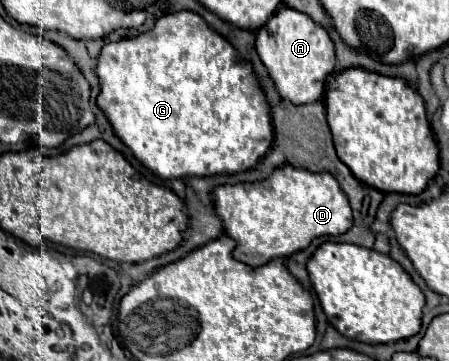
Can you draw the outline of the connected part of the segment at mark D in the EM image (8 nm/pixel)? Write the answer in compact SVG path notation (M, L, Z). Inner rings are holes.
M290 164L274 168L272 176L256 182L238 182L216 186L212 190L212 202L218 218L224 224L224 232L236 240L234 258L248 266L262 266L272 258L284 258L298 250L304 250L316 236L338 236L352 226L352 208L348 198L340 190L338 182L330 172L308 172L292 168Z

